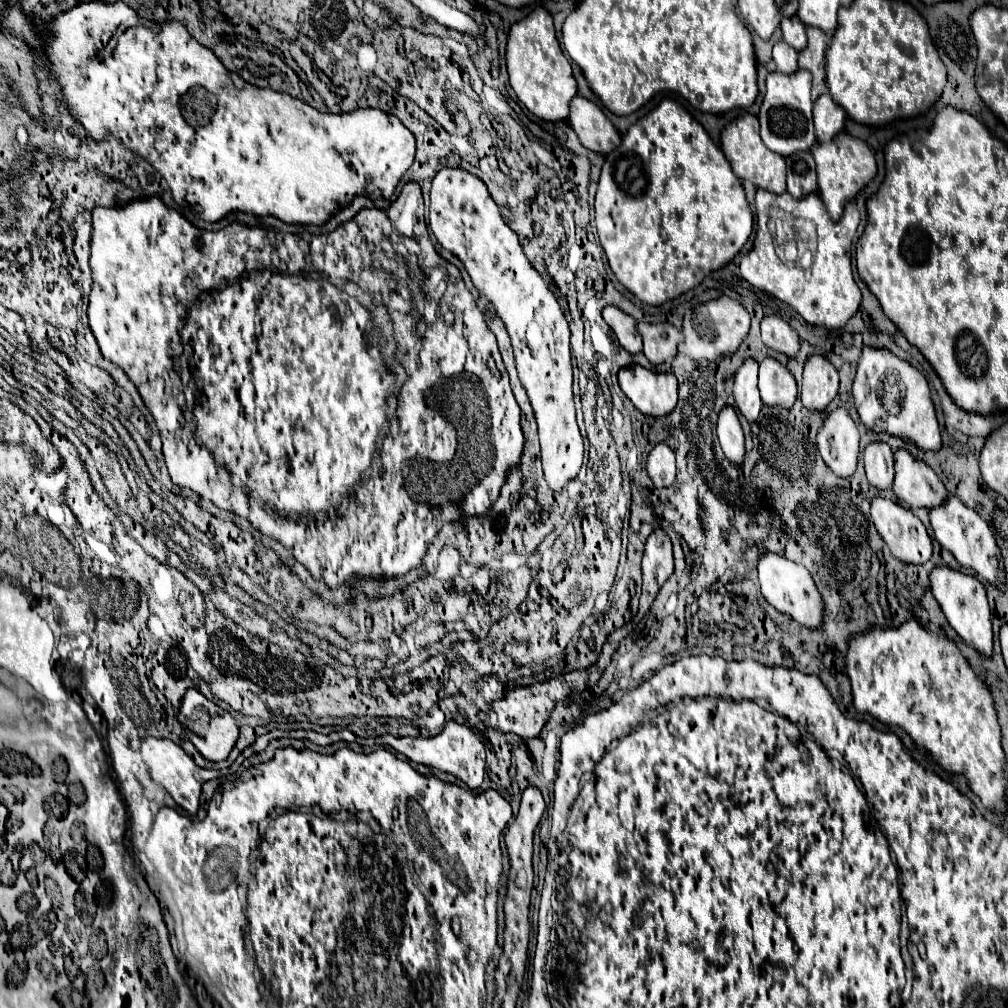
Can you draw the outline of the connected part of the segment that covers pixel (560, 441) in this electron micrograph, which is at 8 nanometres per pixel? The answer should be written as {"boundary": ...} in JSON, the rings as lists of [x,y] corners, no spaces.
{"boundary":[[[445,167],[441,173],[439,211],[433,215],[437,219],[433,217],[431,231],[439,245],[461,259],[477,291],[495,305],[497,315],[509,331],[517,373],[539,425],[543,473],[551,491],[561,493],[569,481],[577,479],[583,465],[583,435],[575,417],[569,325],[557,297],[523,255],[517,233],[503,221],[487,185],[477,175]]]}

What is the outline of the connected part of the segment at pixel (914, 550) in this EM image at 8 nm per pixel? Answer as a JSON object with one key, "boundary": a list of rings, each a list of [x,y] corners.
{"boundary":[[[873,497],[871,521],[873,521],[877,533],[881,535],[881,539],[885,541],[885,545],[889,547],[889,551],[893,553],[895,559],[899,559],[903,563],[915,563],[915,565],[921,565],[921,563],[931,559],[931,539],[927,535],[925,525],[911,511],[903,509],[899,503],[887,501],[883,497]]]}

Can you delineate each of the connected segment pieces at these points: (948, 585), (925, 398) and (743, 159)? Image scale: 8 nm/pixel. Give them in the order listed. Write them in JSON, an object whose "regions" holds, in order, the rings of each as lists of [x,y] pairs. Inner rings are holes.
{"regions":[[[[947,565],[933,567],[933,571],[929,573],[929,581],[931,581],[931,591],[933,591],[937,603],[941,605],[949,625],[963,637],[963,641],[967,645],[975,647],[977,651],[981,651],[985,655],[991,655],[991,651],[993,651],[991,609],[989,609],[987,593],[985,593],[985,587],[981,585],[981,581],[973,575],[955,571]]],[[[863,347],[853,381],[853,397],[861,423],[871,431],[905,437],[925,451],[937,451],[941,447],[939,425],[927,379],[911,363],[899,359],[889,349]]],[[[745,113],[735,117],[723,131],[721,131],[721,149],[731,163],[733,171],[737,173],[739,179],[747,179],[755,183],[761,189],[769,189],[773,193],[783,193],[786,191],[787,163],[781,155],[769,151],[761,137],[759,137],[759,121],[755,115]]]]}

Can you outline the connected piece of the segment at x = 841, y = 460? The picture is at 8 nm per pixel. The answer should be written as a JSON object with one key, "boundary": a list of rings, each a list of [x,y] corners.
{"boundary":[[[843,407],[829,413],[817,431],[817,449],[835,475],[851,477],[855,473],[859,455],[859,431]]]}

